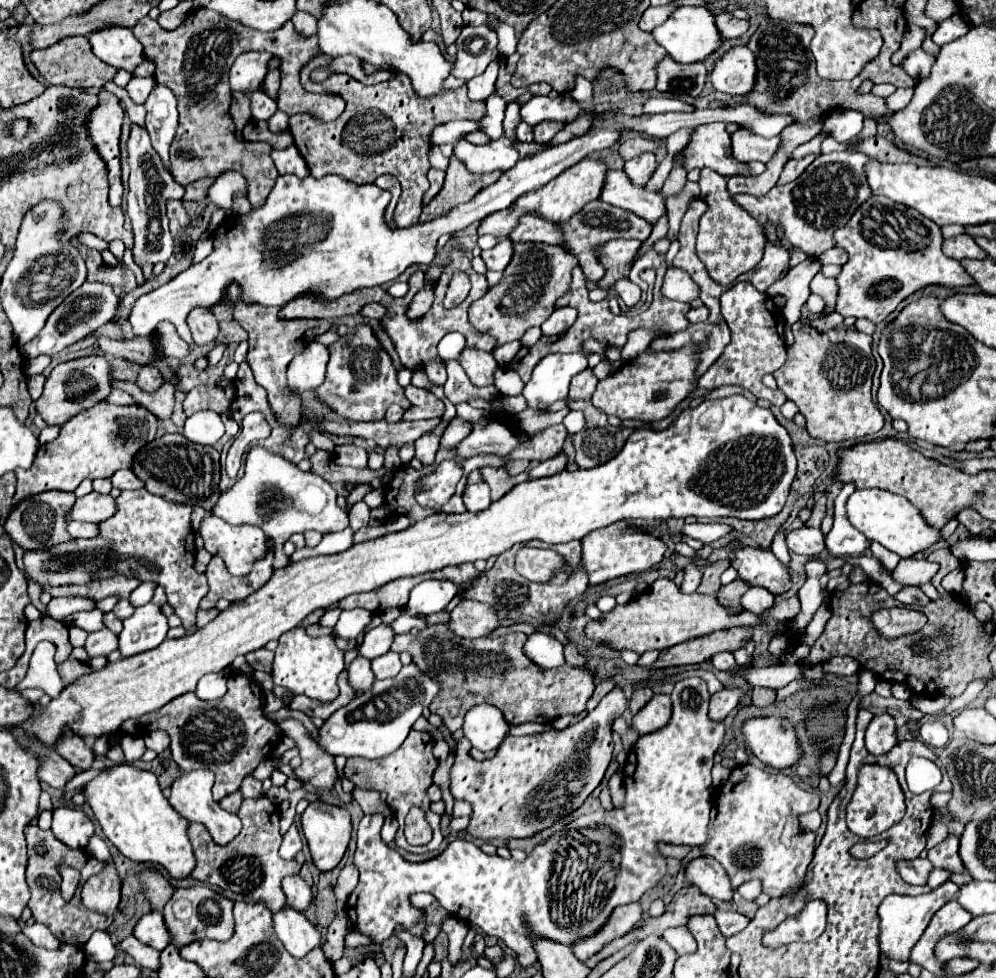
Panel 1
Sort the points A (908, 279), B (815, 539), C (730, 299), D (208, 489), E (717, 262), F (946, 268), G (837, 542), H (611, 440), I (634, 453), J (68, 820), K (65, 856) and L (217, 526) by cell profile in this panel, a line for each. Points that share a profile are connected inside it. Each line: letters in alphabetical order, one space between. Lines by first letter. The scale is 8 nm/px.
A F
B
C
D
E
G
H
I
J
K
L

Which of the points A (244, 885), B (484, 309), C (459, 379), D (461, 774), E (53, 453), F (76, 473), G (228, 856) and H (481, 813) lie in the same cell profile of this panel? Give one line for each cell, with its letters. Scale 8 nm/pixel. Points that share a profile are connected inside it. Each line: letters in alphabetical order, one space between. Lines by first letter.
A G
B
C
D H
E F

